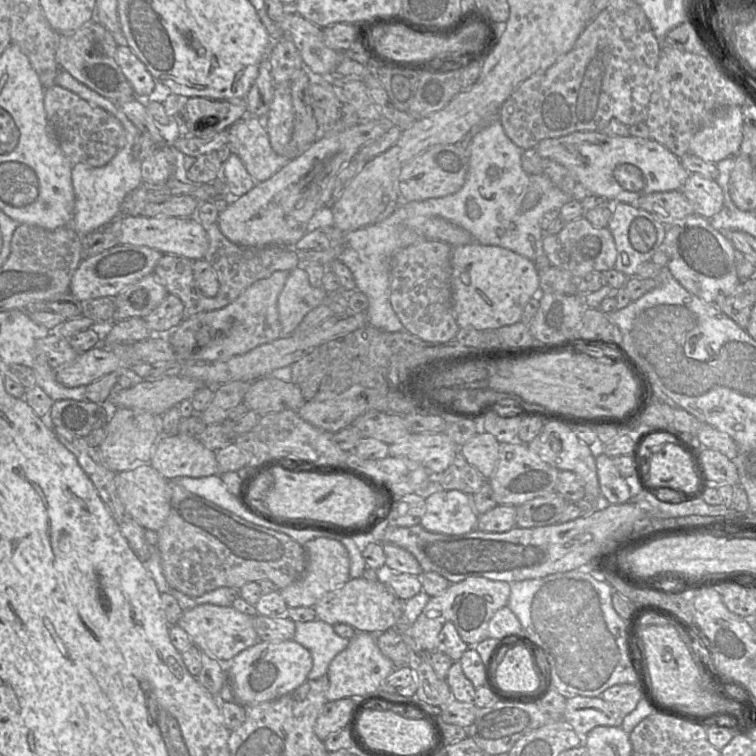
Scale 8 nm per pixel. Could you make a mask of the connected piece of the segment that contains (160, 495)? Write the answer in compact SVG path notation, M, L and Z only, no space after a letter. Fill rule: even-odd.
M150 464L139 465L134 469L116 473L115 485L127 512L142 527L157 532L164 525L171 510L170 482Z

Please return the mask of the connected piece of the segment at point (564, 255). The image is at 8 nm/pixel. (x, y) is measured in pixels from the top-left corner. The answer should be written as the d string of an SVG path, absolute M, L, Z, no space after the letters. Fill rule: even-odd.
M585 217L572 220L557 234L545 235L543 249L550 263L568 271L575 279L590 272L605 272L613 269L617 260L617 249L610 230L594 227Z

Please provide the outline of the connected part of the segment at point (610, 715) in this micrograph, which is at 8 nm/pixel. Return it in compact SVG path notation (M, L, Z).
M574 696L567 699L563 719L579 736L584 737L596 726L620 727L625 715L600 696Z

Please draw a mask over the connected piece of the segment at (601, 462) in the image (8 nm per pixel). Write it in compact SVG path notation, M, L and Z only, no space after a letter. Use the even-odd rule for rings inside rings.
M596 450L595 461L603 502L609 505L621 505L629 502L631 492L628 482L620 475L613 458Z

